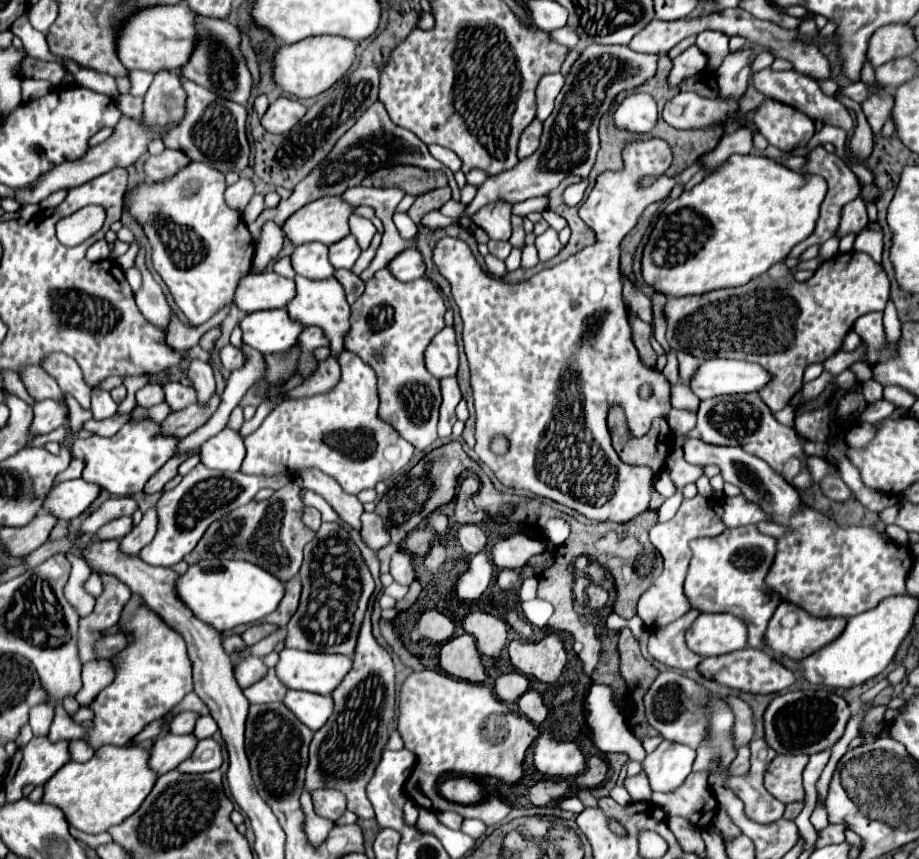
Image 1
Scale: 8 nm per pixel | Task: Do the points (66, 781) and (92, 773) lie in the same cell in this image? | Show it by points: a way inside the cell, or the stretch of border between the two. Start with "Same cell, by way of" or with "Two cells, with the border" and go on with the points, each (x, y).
Same cell, by way of (69, 783)

